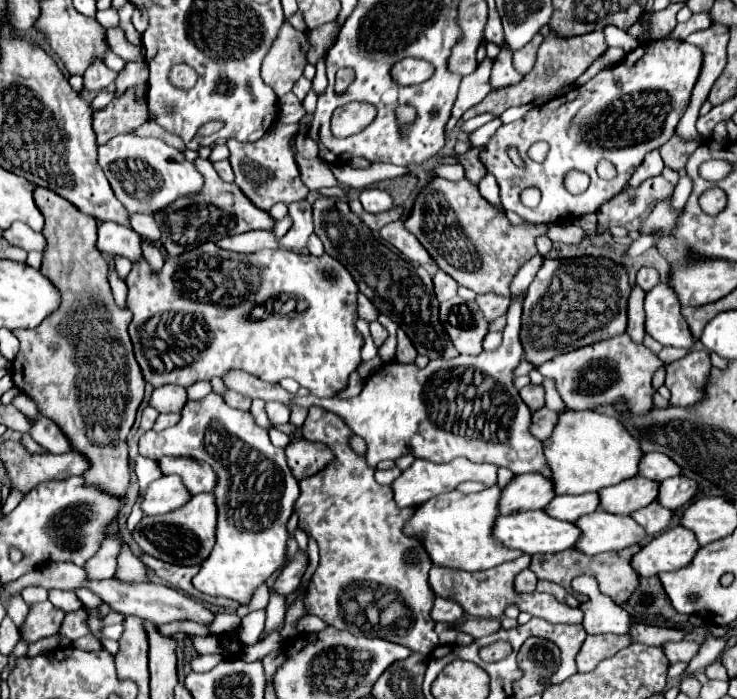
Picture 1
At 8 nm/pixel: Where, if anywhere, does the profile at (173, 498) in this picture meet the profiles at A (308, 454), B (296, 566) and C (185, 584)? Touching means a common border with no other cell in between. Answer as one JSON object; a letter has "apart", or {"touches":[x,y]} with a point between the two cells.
{"A":"apart","B":"apart","C":"apart"}

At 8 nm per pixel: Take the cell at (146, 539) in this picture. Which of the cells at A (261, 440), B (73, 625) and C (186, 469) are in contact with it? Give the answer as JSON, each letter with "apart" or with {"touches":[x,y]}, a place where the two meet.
{"A":{"touches":[214,528]},"B":"apart","C":{"touches":[201,492]}}

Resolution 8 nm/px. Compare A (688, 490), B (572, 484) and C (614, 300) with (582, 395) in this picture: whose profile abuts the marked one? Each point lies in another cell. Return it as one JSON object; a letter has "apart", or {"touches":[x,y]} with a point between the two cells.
{"A":"apart","B":{"touches":[579,410]},"C":{"touches":[580,347]}}

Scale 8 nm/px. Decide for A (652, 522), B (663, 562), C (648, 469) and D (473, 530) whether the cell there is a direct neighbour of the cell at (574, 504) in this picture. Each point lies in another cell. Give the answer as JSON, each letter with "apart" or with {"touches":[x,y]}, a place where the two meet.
{"A":"apart","B":"apart","C":"apart","D":"apart"}

